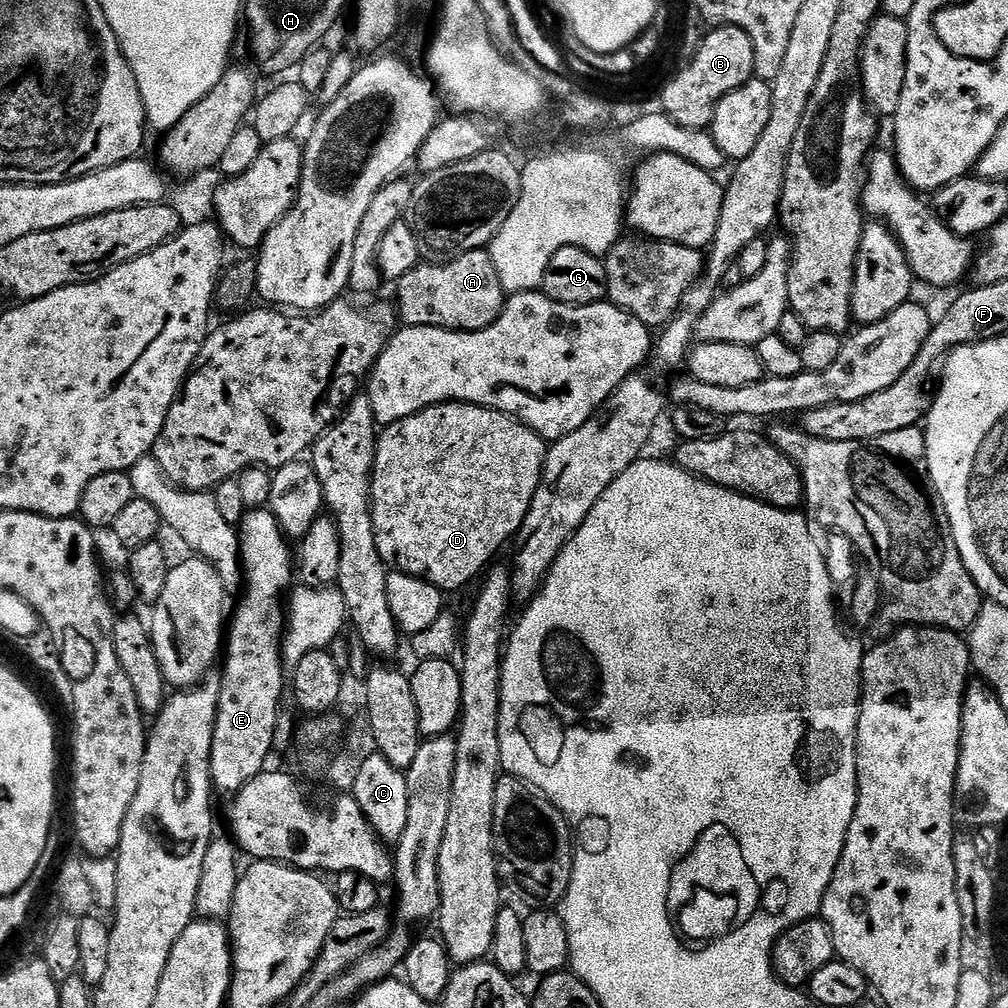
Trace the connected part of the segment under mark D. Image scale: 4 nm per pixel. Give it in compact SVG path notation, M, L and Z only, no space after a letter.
M455 402L435 404L432 408L422 410L410 418L402 418L398 422L387 425L379 433L376 441L376 457L372 467L372 521L374 538L378 542L378 554L389 569L417 576L445 593L451 594L455 588L466 587L476 575L479 577L495 561L492 559L495 558L496 551L508 539L509 543L519 533L522 522L530 510L530 502L540 485L545 455L546 442L533 428L528 428L516 417L507 416L505 412L495 412L493 408L480 408L476 404Z

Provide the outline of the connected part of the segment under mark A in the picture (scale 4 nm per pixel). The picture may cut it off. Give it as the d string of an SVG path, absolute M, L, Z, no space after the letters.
M477 250L474 252L461 252L459 256L449 259L447 262L436 262L440 264L427 264L421 262L416 265L414 270L410 270L410 274L406 274L395 285L396 300L398 305L398 316L401 321L409 328L449 328L452 332L480 332L484 328L488 328L496 321L501 314L504 313L506 303L506 293L502 282L498 278L498 270L494 270L494 262L492 261L492 253L488 250Z

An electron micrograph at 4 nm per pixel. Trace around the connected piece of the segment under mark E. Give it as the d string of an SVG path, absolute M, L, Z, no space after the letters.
M268 508L247 512L238 526L238 535L242 580L246 587L226 628L226 647L222 652L224 676L219 677L220 701L210 758L213 789L227 794L242 790L246 782L265 771L264 763L274 752L276 723L282 711L280 699L284 692L286 696L286 665L282 655L286 608L283 603L280 605L280 599L294 584L293 549L292 552L288 549L290 541Z

